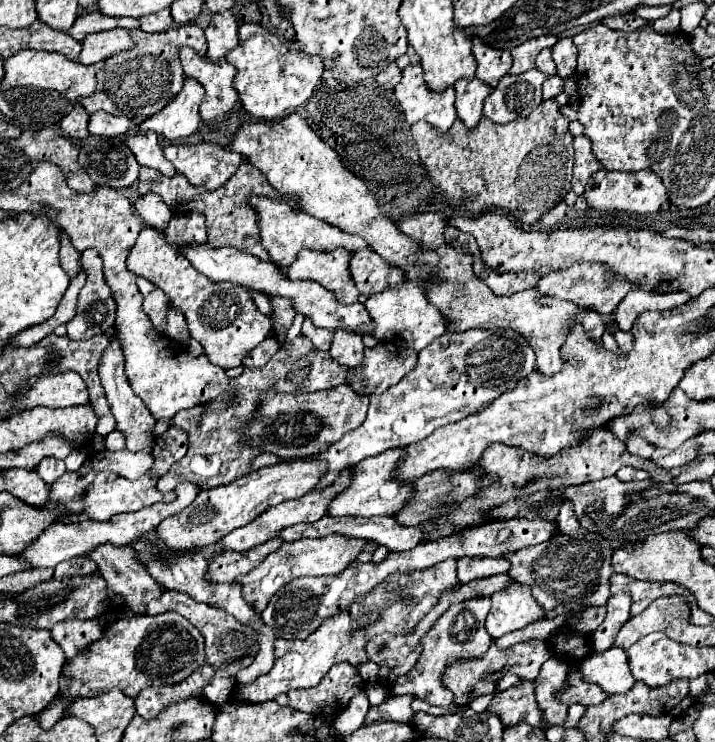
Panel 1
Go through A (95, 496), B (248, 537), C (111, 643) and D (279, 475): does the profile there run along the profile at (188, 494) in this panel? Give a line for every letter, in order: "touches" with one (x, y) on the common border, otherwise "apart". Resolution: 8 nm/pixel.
A: touches (134, 511)
B: apart
C: apart
D: touches (180, 511)

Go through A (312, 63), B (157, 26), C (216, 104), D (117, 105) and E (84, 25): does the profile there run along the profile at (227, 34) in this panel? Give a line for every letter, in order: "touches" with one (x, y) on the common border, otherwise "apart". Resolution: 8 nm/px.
A: touches (236, 45)
B: apart
C: touches (212, 61)
D: touches (206, 42)
E: apart

